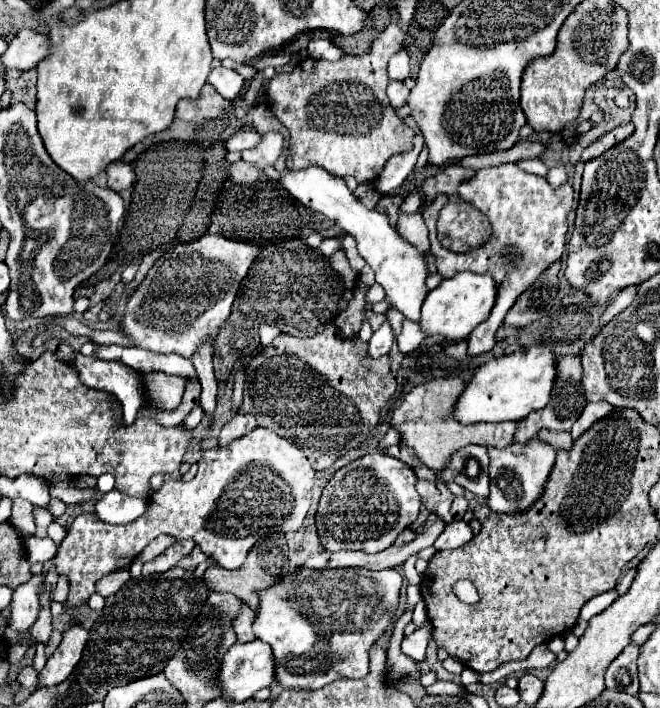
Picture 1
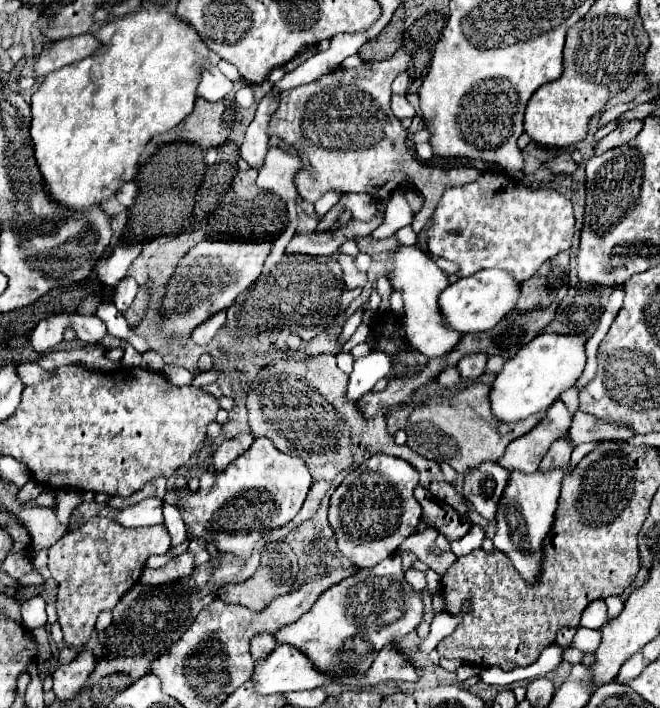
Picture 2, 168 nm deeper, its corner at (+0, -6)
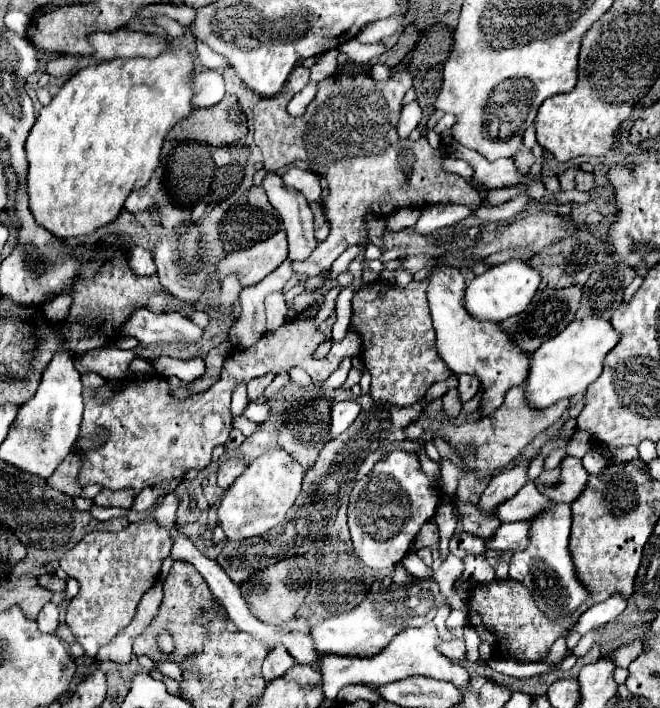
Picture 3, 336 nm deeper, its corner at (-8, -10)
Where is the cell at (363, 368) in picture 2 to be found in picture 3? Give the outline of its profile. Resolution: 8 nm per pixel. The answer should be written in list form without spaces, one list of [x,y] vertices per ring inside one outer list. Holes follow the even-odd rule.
[[[347,400],[347,402],[337,402],[331,408],[331,422],[329,422],[329,438],[339,436],[341,432],[345,432],[349,428],[349,424],[357,418],[357,414],[361,412],[361,406],[355,400]]]

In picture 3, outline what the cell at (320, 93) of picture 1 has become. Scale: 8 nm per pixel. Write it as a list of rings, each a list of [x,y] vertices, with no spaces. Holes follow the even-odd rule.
[[[297,66],[297,68],[291,72],[291,76],[289,76],[285,88],[281,90],[281,94],[277,94],[277,96],[273,96],[273,98],[261,98],[261,100],[253,106],[255,144],[257,144],[257,146],[261,148],[261,152],[263,152],[265,170],[277,170],[279,166],[291,164],[291,162],[295,162],[295,160],[303,160],[303,162],[309,164],[309,170],[321,172],[321,174],[327,178],[327,182],[329,182],[329,198],[327,198],[327,202],[325,202],[325,212],[327,212],[327,218],[329,218],[329,222],[331,222],[331,232],[329,232],[329,235],[323,242],[318,244],[307,260],[293,262],[292,266],[295,272],[307,274],[307,276],[317,276],[317,274],[321,274],[321,272],[327,272],[333,262],[339,257],[339,254],[343,254],[349,246],[363,244],[363,242],[367,240],[367,226],[365,226],[365,220],[367,220],[371,214],[385,218],[385,216],[389,216],[391,212],[395,212],[395,210],[399,210],[399,208],[407,208],[407,206],[411,206],[411,208],[423,208],[423,206],[427,206],[427,204],[447,204],[447,202],[453,202],[453,204],[463,204],[463,206],[471,206],[471,208],[473,208],[473,206],[479,206],[479,204],[481,204],[481,198],[479,198],[477,190],[475,190],[471,184],[467,184],[465,178],[461,178],[461,176],[457,176],[457,174],[449,174],[449,172],[443,170],[443,162],[445,162],[445,158],[447,158],[447,148],[445,148],[445,150],[443,150],[443,148],[431,148],[429,142],[427,142],[427,138],[419,138],[417,142],[413,142],[413,140],[403,140],[403,138],[397,136],[397,120],[399,120],[399,112],[401,112],[401,100],[403,100],[405,92],[407,92],[407,90],[411,88],[411,84],[413,84],[413,80],[411,80],[411,76],[409,76],[407,72],[395,72],[395,74],[391,76],[391,80],[387,80],[387,82],[373,82],[373,78],[367,76],[367,74],[331,76],[331,78],[325,78],[325,80],[319,82],[317,98],[315,98],[315,102],[311,102],[311,104],[307,106],[305,116],[303,116],[303,118],[293,118],[293,116],[289,116],[287,110],[285,110],[285,108],[287,108],[287,102],[289,102],[289,100],[293,98],[293,94],[297,94],[307,82],[309,82],[309,68]]]

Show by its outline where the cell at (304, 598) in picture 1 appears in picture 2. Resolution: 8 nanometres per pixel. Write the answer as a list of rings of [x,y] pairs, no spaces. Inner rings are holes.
[[[393,554],[385,562],[373,568],[361,568],[357,574],[327,588],[307,614],[297,622],[279,628],[275,640],[301,648],[301,652],[313,660],[317,672],[325,672],[325,676],[363,676],[371,668],[375,654],[385,644],[397,642],[413,632],[421,622],[421,616],[421,592],[413,592],[405,582],[401,558],[399,554]]]

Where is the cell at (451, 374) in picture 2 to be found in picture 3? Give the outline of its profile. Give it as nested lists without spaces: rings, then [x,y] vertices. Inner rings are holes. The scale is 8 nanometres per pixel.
[[[451,388],[451,390],[447,390],[447,394],[442,396],[441,398],[443,404],[443,410],[445,410],[445,414],[447,414],[447,418],[457,418],[459,416],[459,412],[461,412],[461,402],[457,402],[459,398],[457,398],[457,390],[455,388]]]

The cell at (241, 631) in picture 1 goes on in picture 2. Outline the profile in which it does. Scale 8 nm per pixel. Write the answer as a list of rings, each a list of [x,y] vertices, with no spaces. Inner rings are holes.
[[[261,632],[261,634],[253,636],[253,640],[251,640],[251,656],[253,656],[253,660],[263,660],[275,646],[277,646],[277,642],[267,632]]]

